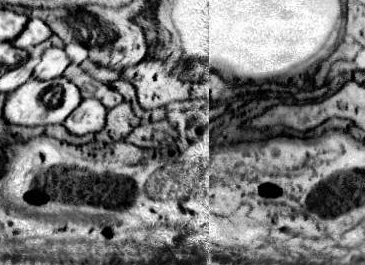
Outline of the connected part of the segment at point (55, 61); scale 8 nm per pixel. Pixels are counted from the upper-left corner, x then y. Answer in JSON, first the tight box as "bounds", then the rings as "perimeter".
{"bounds":[34,47,70,79],"perimeter":[[[50,47],[42,53],[42,59],[34,69],[34,77],[36,79],[56,79],[64,73],[64,69],[68,65],[70,65],[70,59],[68,59],[66,51],[58,49],[58,47]]]}

